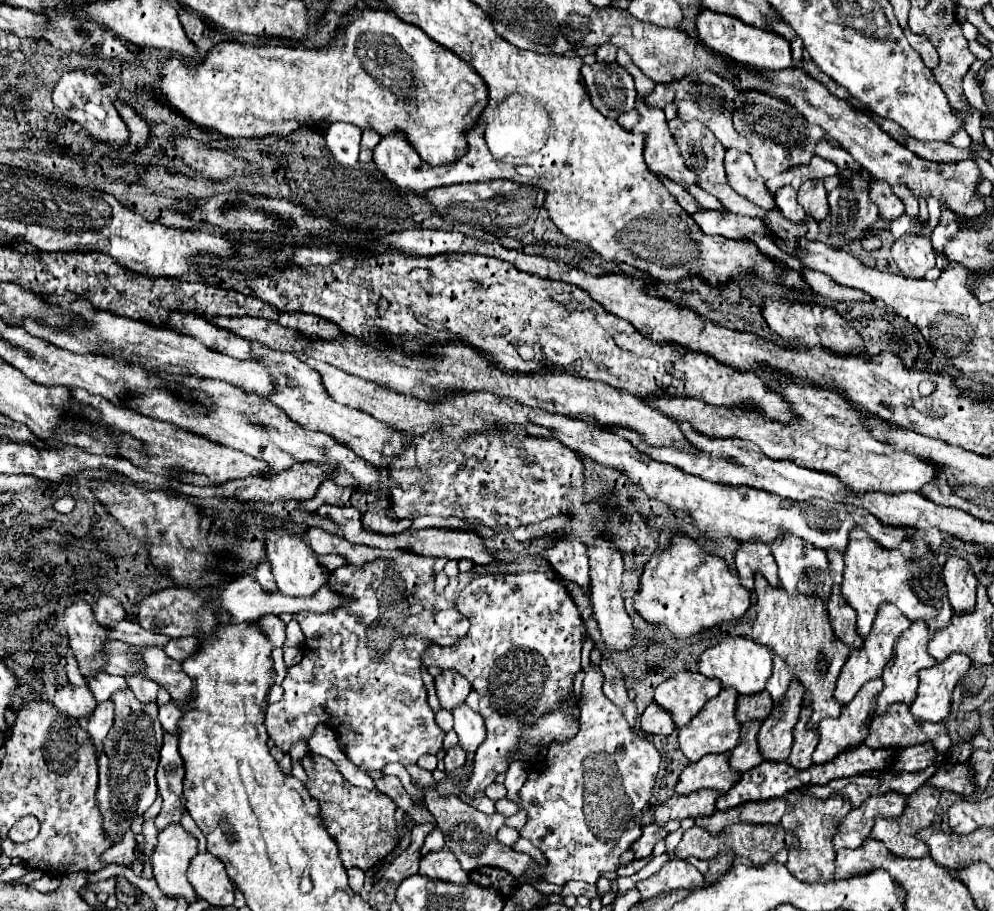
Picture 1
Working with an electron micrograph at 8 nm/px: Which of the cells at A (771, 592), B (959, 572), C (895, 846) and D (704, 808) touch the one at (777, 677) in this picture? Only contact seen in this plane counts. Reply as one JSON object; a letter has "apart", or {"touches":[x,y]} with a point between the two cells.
{"A":{"touches":[784,661]},"B":"apart","C":"apart","D":"apart"}

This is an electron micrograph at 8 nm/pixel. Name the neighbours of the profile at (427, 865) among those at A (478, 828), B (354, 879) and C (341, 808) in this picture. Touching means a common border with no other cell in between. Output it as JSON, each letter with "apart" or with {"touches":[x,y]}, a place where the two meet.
{"A":{"touches":[457,859]},"B":"apart","C":"apart"}

